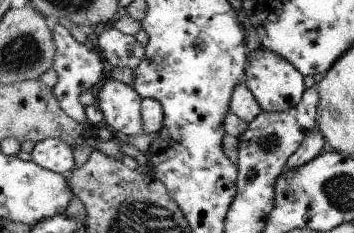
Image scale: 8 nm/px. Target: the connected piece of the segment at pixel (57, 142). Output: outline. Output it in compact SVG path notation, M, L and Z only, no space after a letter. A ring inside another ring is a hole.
M58 138L39 141L33 148L31 161L41 168L52 170L66 176L74 169L73 148Z

